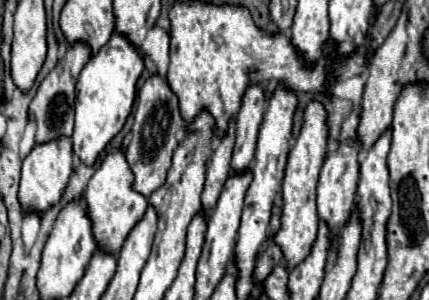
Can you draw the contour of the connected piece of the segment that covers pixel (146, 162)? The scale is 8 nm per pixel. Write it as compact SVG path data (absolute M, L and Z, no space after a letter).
M154 73L138 91L138 105L132 125L132 141L126 149L126 159L134 171L134 189L144 197L150 197L166 181L166 171L172 163L172 153L184 133L184 119L180 115L180 103L168 81Z

